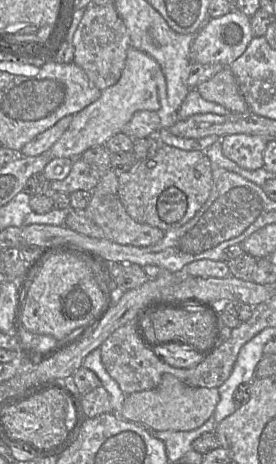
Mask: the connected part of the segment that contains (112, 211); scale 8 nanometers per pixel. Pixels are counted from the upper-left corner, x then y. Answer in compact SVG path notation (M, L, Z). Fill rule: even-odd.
M96 187L91 192L91 200L85 211L87 216L102 229L106 239L121 245L147 247L160 242L165 235L165 232L159 228L138 223L132 219L118 195L98 191Z

